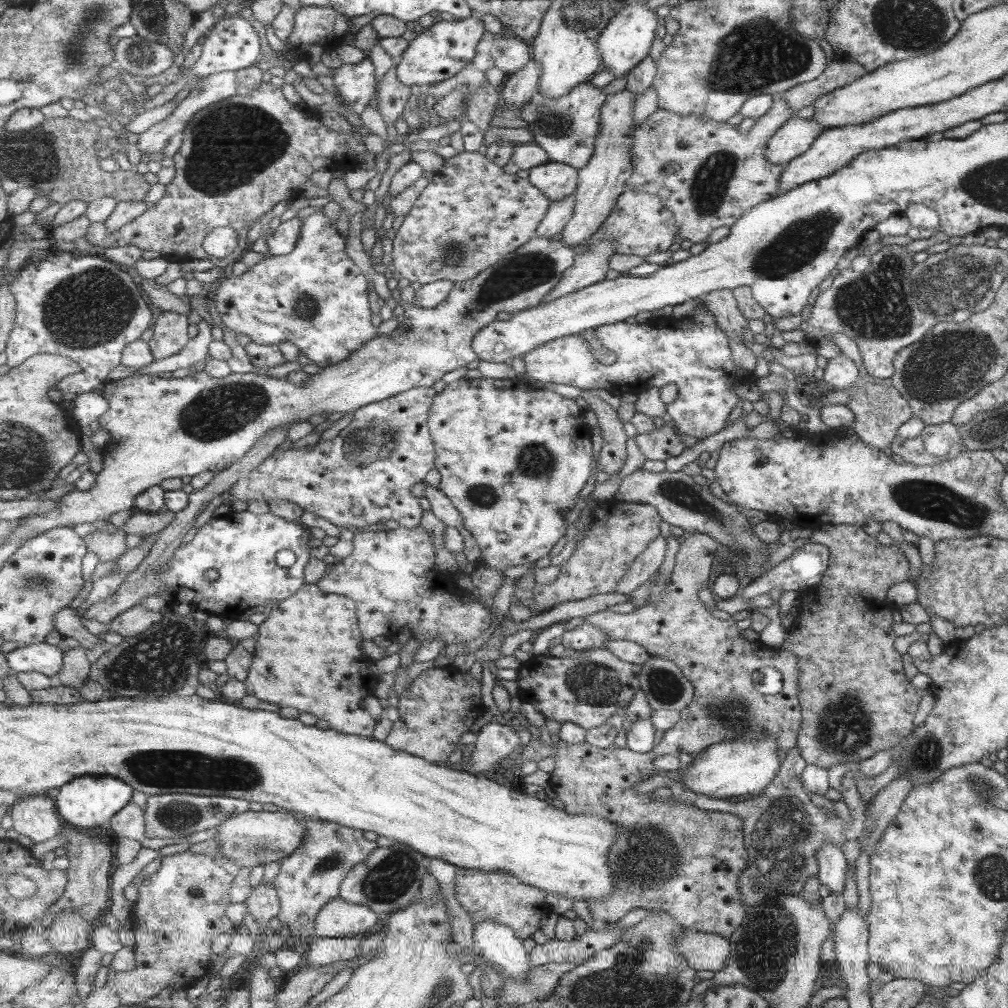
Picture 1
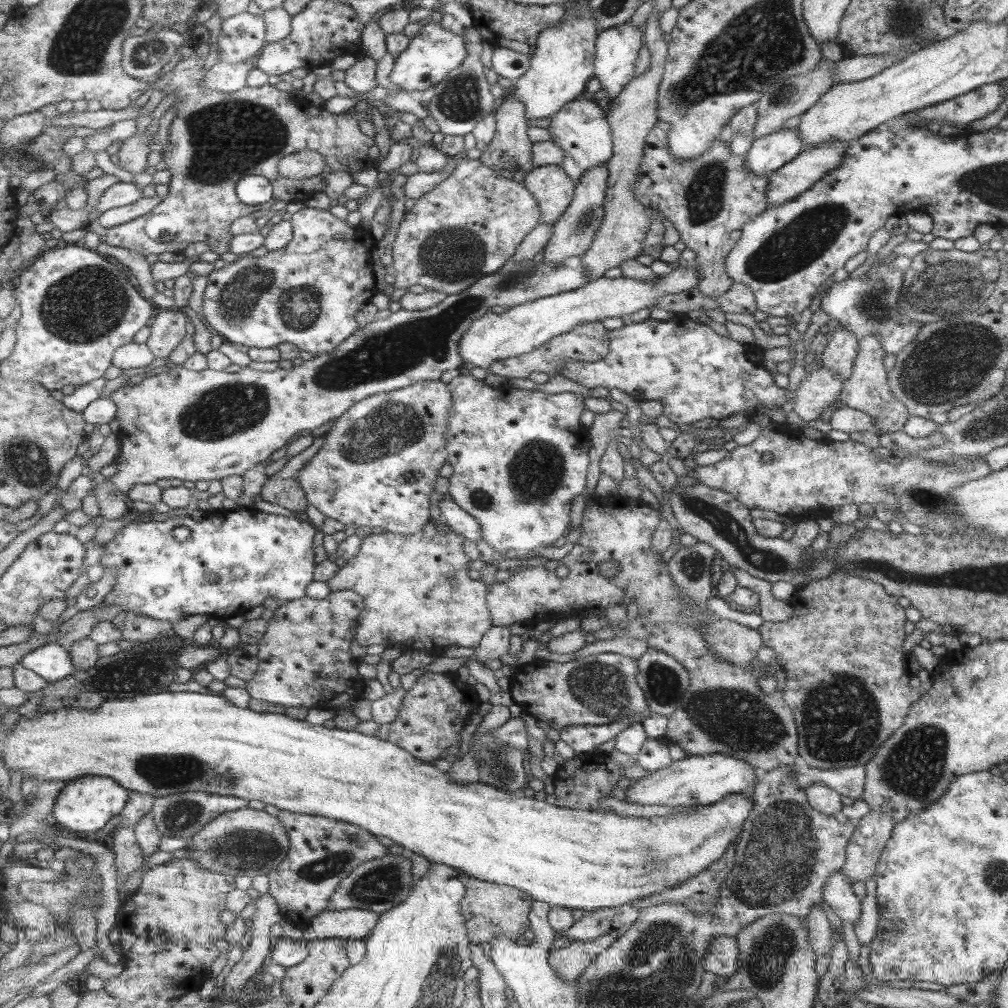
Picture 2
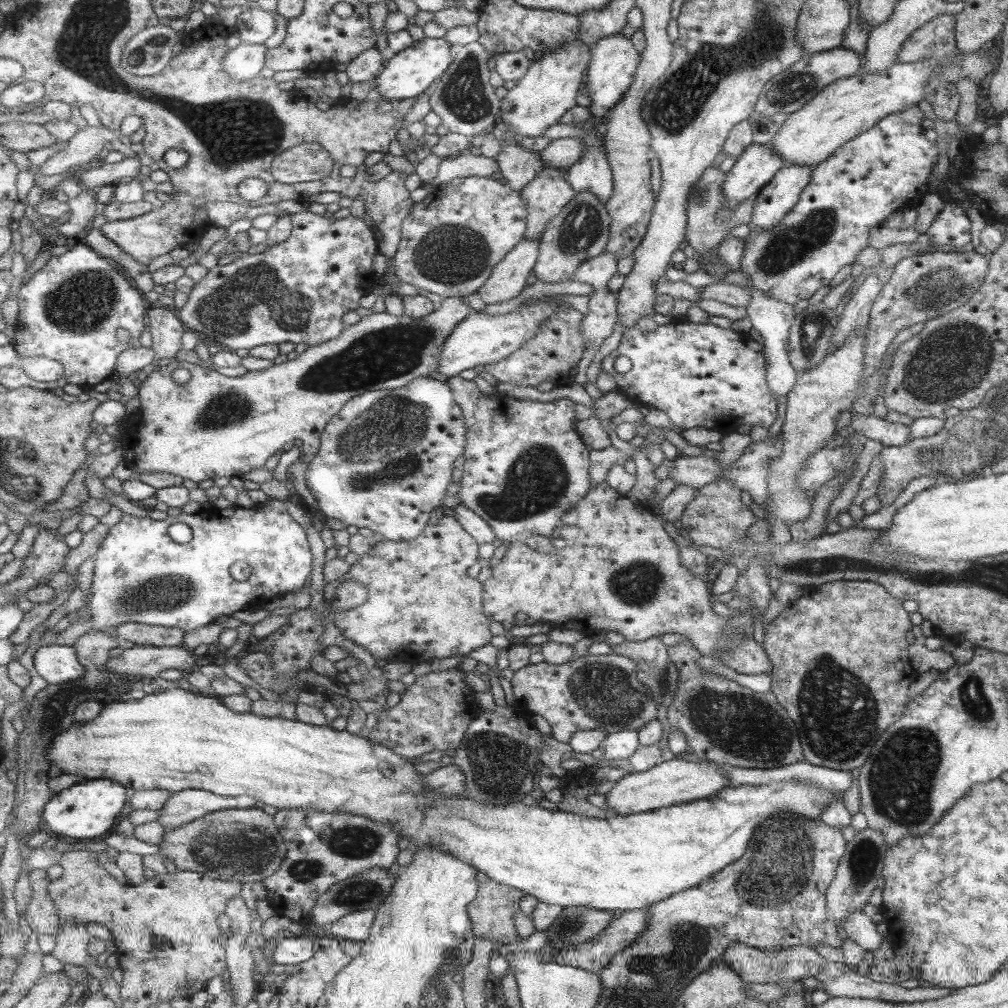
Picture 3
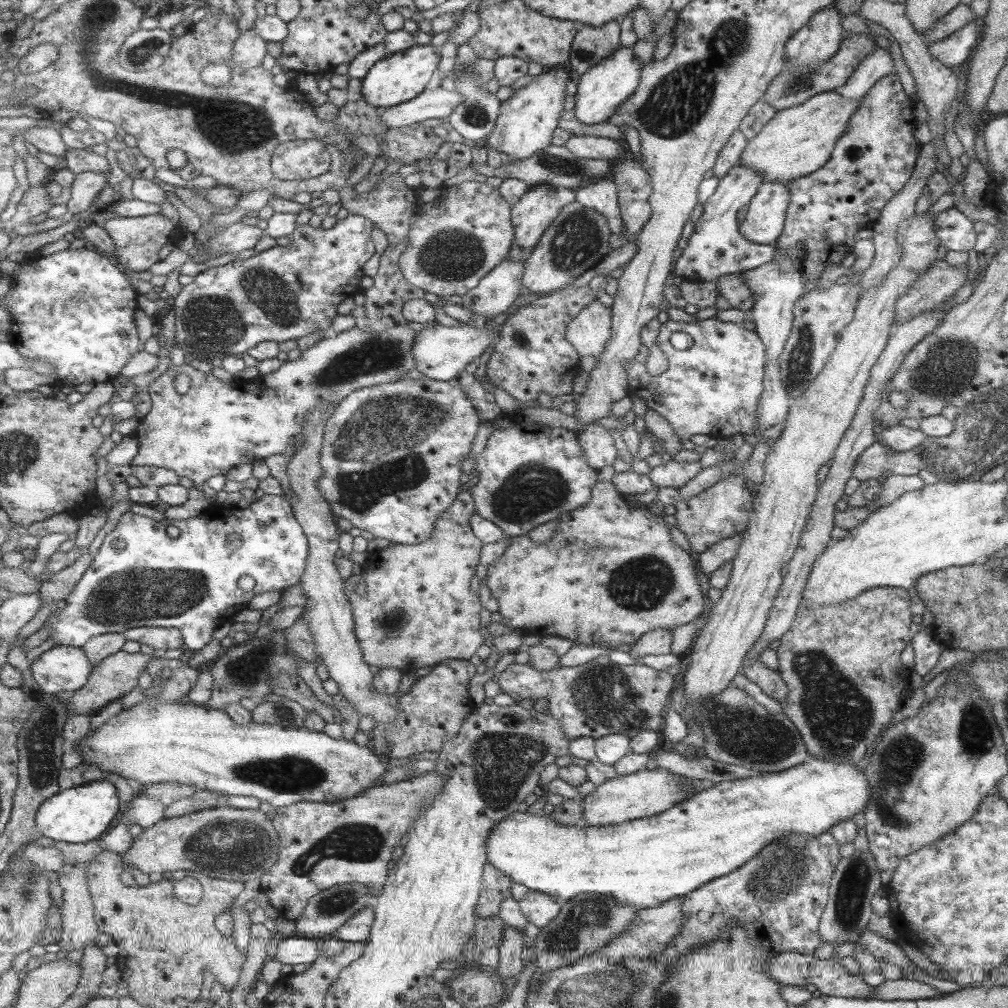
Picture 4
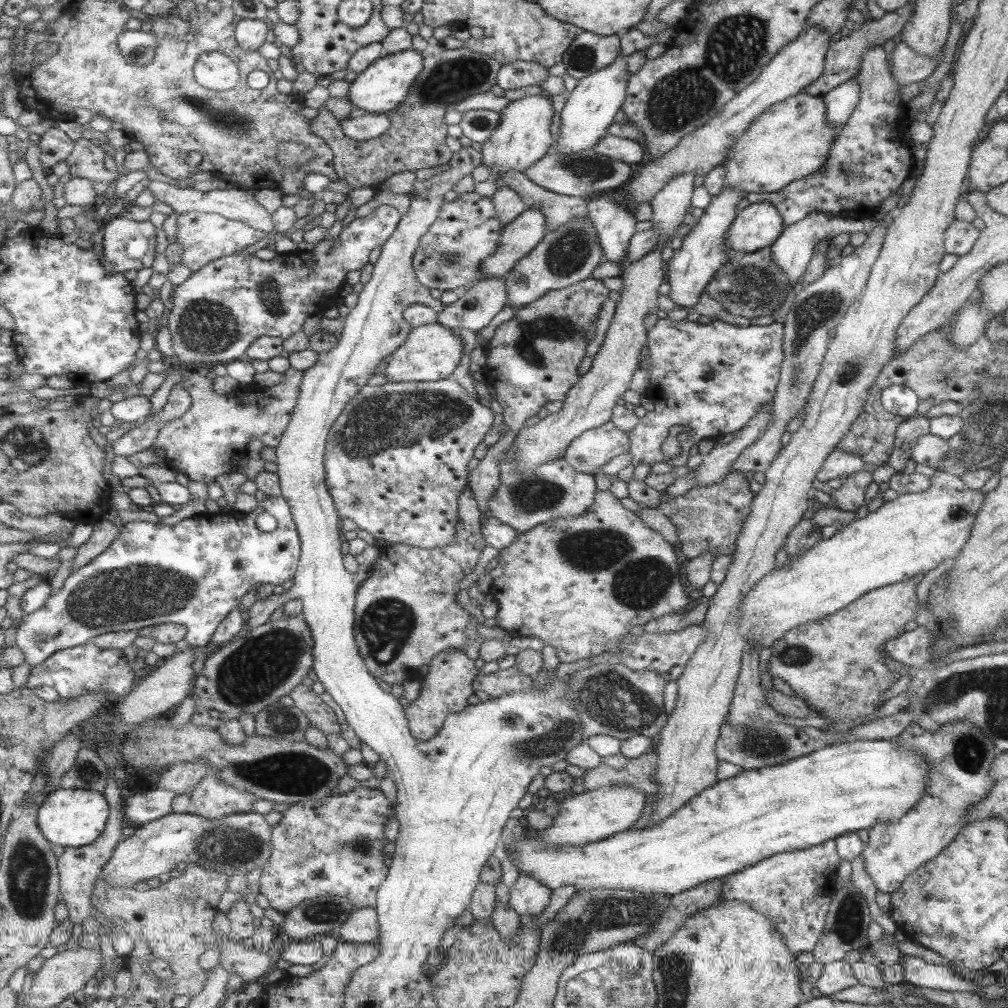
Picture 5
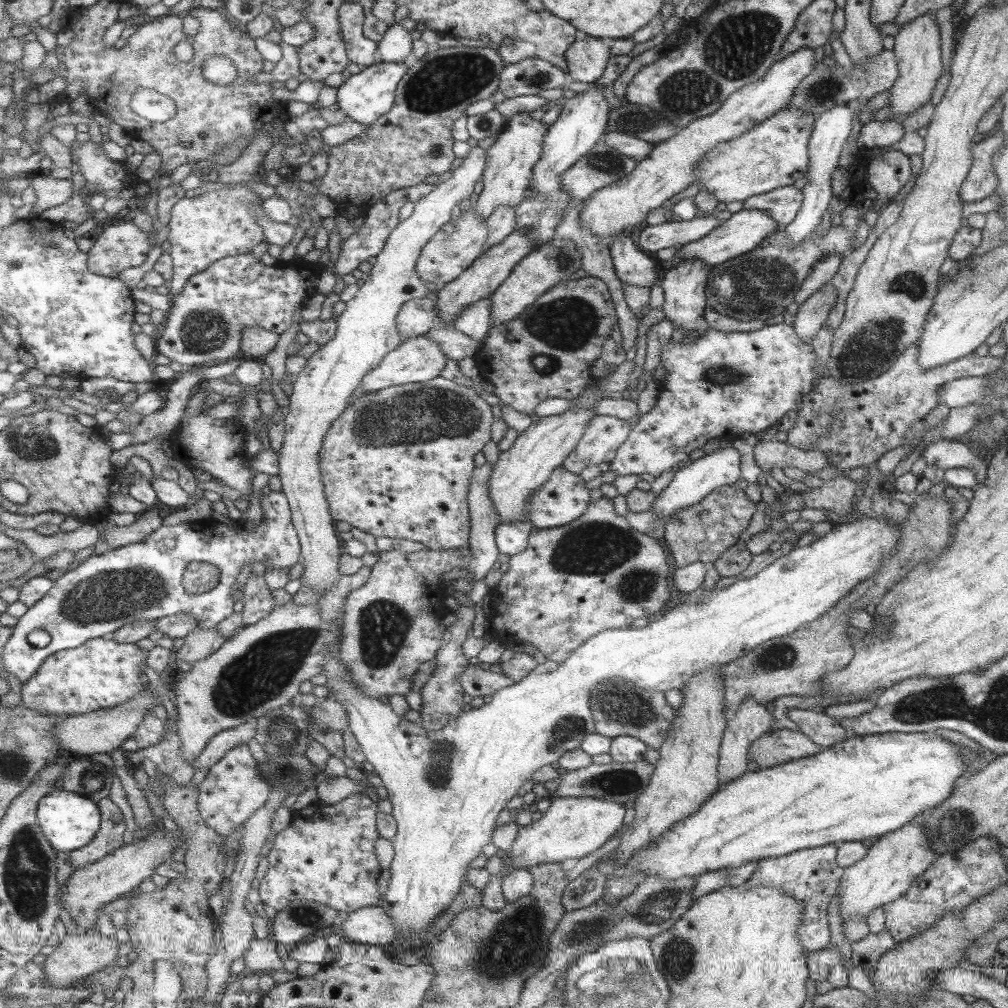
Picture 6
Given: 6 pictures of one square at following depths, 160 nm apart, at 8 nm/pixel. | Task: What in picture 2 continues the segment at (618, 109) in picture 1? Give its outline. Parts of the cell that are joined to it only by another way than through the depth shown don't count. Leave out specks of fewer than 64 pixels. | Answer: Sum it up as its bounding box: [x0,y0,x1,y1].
[544,165,610,267]

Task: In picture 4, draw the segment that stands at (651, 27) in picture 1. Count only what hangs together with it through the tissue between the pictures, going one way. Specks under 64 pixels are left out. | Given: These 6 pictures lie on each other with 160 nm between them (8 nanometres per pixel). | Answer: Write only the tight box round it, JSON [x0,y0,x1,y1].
[574,45,645,125]

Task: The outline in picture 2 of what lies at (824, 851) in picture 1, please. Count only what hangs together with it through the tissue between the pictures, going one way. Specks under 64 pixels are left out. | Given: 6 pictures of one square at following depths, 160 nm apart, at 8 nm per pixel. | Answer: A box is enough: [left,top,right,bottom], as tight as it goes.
[823,869,860,925]

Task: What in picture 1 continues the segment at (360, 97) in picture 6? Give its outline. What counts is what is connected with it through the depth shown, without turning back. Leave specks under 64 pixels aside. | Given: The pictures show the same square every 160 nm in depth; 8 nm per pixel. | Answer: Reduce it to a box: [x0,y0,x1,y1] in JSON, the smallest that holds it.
[398,18,485,88]

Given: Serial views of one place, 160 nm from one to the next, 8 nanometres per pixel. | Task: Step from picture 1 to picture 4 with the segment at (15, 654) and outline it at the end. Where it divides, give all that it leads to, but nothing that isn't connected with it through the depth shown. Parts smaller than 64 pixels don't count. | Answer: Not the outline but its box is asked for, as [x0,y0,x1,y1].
[32,646,91,695]

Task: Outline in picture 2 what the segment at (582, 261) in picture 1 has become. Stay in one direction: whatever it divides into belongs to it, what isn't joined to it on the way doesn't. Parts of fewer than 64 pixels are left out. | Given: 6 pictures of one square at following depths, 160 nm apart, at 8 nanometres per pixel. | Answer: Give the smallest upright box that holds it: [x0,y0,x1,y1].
[581,7,669,281]

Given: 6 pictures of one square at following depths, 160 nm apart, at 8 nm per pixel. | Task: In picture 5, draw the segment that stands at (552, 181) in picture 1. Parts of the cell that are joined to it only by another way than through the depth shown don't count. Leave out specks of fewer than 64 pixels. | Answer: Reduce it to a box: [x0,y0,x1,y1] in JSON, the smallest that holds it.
[482,207,548,279]

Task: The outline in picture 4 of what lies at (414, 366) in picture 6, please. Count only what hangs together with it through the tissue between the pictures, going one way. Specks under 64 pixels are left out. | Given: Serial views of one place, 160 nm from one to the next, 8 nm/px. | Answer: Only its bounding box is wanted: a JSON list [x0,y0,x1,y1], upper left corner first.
[413,324,502,381]

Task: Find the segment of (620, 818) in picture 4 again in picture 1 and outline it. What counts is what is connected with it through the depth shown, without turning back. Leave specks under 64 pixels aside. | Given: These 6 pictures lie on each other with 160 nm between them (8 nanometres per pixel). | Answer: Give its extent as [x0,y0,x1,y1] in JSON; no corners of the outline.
[677,735,781,799]

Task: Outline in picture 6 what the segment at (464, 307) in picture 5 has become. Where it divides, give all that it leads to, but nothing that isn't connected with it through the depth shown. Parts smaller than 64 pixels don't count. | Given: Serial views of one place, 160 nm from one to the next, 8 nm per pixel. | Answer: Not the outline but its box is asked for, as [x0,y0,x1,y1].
[454,296,493,341]

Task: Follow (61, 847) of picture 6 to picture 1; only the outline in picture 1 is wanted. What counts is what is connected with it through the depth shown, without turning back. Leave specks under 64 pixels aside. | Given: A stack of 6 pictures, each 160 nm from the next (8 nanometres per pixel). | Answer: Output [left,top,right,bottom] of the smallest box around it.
[56,775,136,830]

